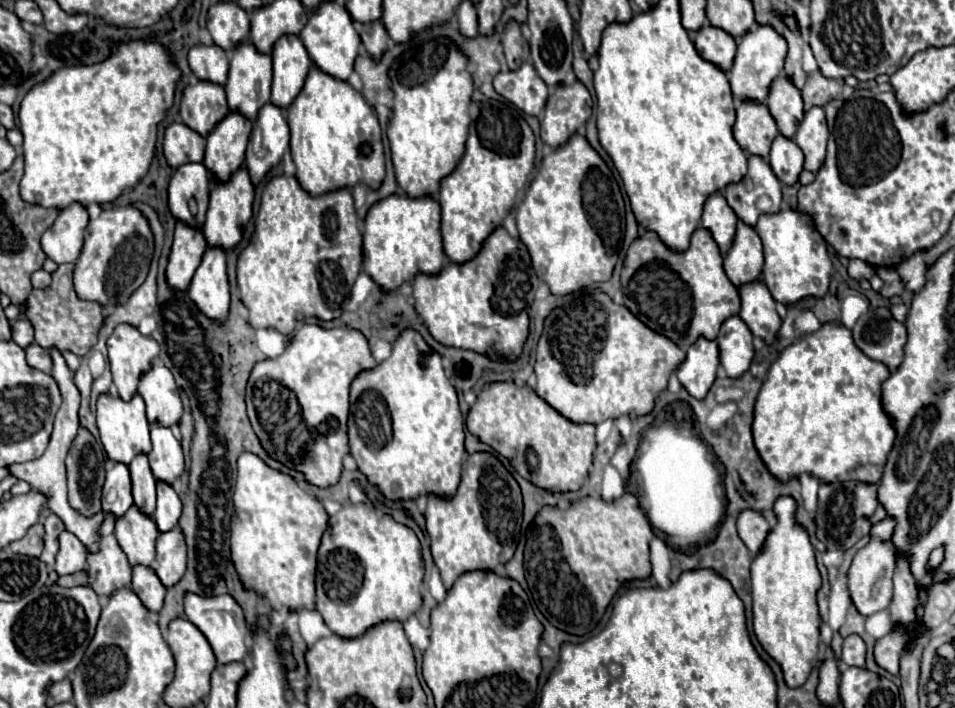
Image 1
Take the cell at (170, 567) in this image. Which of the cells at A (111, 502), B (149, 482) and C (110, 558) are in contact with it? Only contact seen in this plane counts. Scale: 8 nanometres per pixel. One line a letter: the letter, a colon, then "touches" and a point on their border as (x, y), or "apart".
A: apart
B: apart
C: apart

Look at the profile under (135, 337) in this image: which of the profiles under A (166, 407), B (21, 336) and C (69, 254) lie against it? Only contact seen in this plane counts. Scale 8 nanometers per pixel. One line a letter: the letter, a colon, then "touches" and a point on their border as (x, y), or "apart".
A: touches (144, 371)
B: apart
C: apart

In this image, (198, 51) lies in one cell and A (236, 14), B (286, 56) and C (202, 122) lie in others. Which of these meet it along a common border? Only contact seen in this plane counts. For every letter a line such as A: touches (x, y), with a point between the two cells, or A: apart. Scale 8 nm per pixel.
A: touches (222, 47)
B: apart
C: touches (210, 80)

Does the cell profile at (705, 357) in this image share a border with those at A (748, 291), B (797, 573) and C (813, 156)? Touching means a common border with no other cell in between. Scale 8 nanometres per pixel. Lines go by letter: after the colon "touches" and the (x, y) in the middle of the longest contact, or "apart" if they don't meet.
A: apart
B: apart
C: apart

